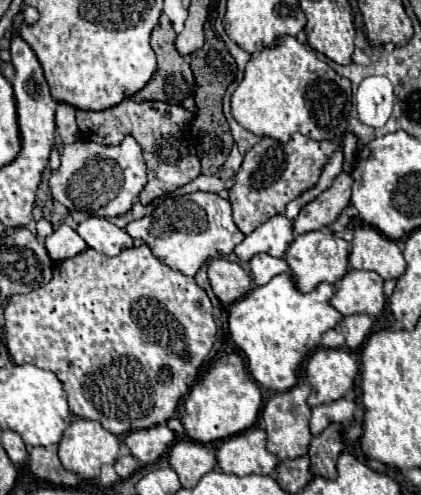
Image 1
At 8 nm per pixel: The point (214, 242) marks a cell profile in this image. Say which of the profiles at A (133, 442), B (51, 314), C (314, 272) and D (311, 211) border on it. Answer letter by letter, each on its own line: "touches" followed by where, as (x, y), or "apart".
A: apart
B: touches (167, 265)
C: apart
D: apart

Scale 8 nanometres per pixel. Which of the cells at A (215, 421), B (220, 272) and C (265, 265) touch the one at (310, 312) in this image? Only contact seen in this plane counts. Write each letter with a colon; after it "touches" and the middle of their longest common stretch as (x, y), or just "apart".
A: touches (248, 369)
B: touches (240, 297)
C: touches (270, 279)

